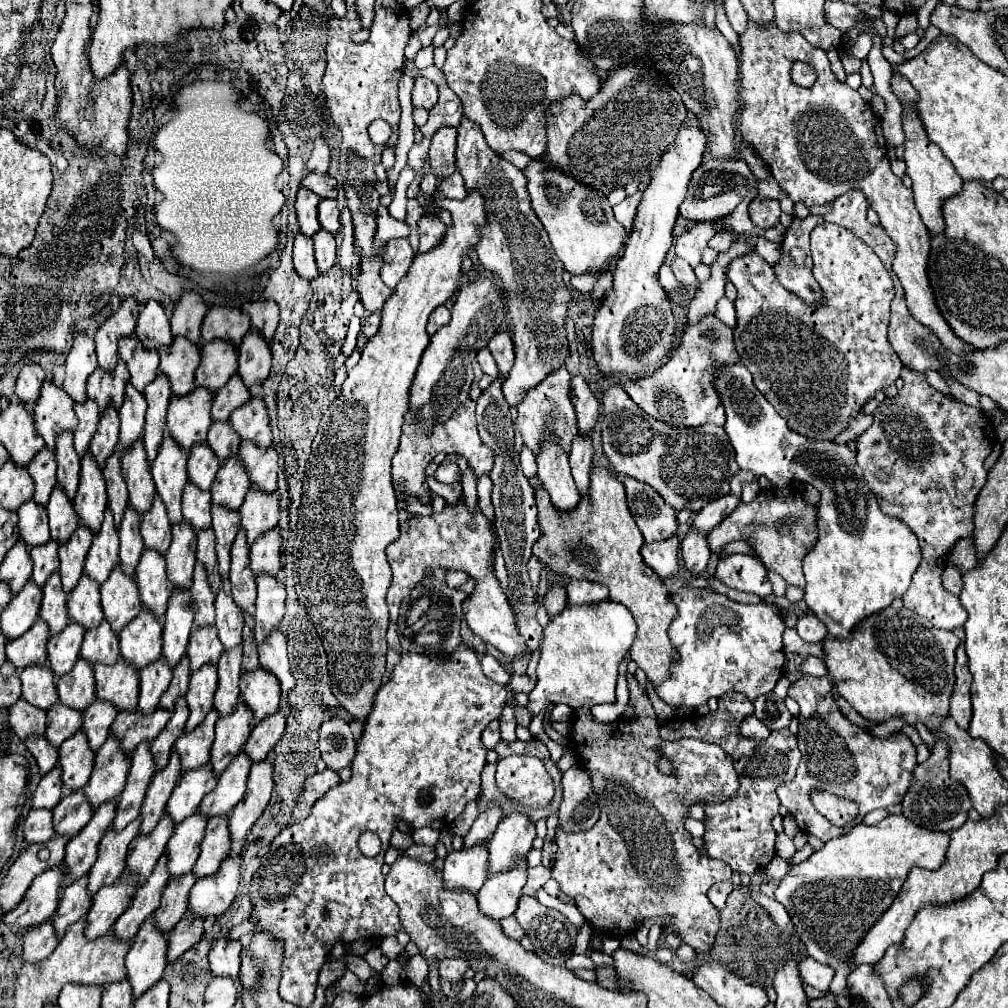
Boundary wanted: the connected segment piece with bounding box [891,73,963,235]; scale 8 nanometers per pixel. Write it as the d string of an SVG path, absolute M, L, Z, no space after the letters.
M897 73L891 79L891 89L893 89L893 93L897 95L897 99L903 105L903 131L905 131L905 137L907 137L905 139L905 157L903 157L903 161L907 163L907 175L913 179L915 205L919 207L921 219L923 219L925 227L929 229L929 233L931 235L941 235L945 231L943 203L945 203L945 199L955 197L955 195L961 193L963 181L961 181L961 177L957 177L951 161L941 153L941 149L933 141L929 141L929 137L925 135L925 131L917 123L919 119L913 115L913 111L907 109L907 105L911 105L915 101L915 97L917 97L917 93L911 87L911 83Z

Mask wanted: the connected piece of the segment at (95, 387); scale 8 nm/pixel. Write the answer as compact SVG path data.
M119 361L113 373L95 369L87 381L87 397L99 405L101 413L105 413L107 407L121 409L127 381L129 381L129 371L125 369L125 361Z

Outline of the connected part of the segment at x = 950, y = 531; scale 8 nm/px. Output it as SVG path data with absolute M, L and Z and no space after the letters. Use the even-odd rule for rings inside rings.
M909 369L901 371L903 389L895 399L885 399L873 413L873 425L857 441L857 465L865 473L865 481L879 501L885 515L901 519L917 535L923 561L913 575L909 591L903 595L905 609L929 619L935 627L957 629L963 627L967 611L961 607L959 597L945 591L941 583L941 573L947 565L947 555L957 541L969 539L973 533L973 503L987 481L983 467L985 457L991 453L991 443L995 441L993 423L981 411L953 401L943 393L937 393L925 379L923 373L913 373Z

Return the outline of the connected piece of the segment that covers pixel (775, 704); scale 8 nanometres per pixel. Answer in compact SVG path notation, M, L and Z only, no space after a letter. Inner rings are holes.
M773 691L755 699L755 717L761 719L769 729L783 729L791 721L791 713L787 711L783 699Z

